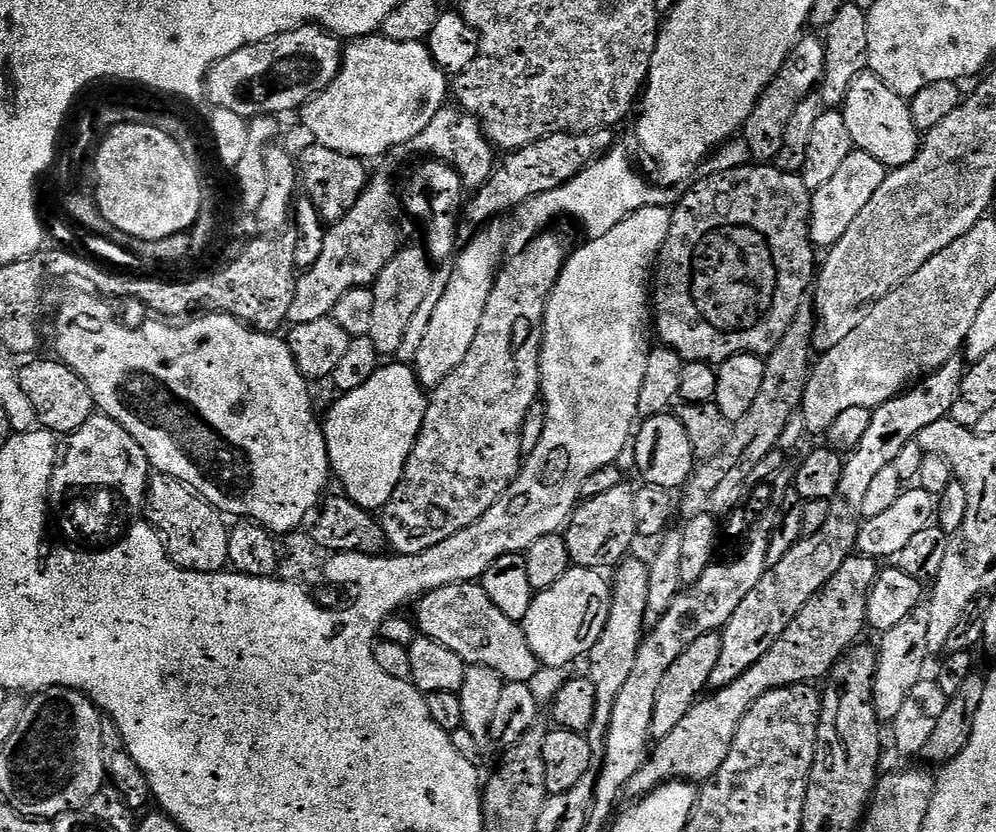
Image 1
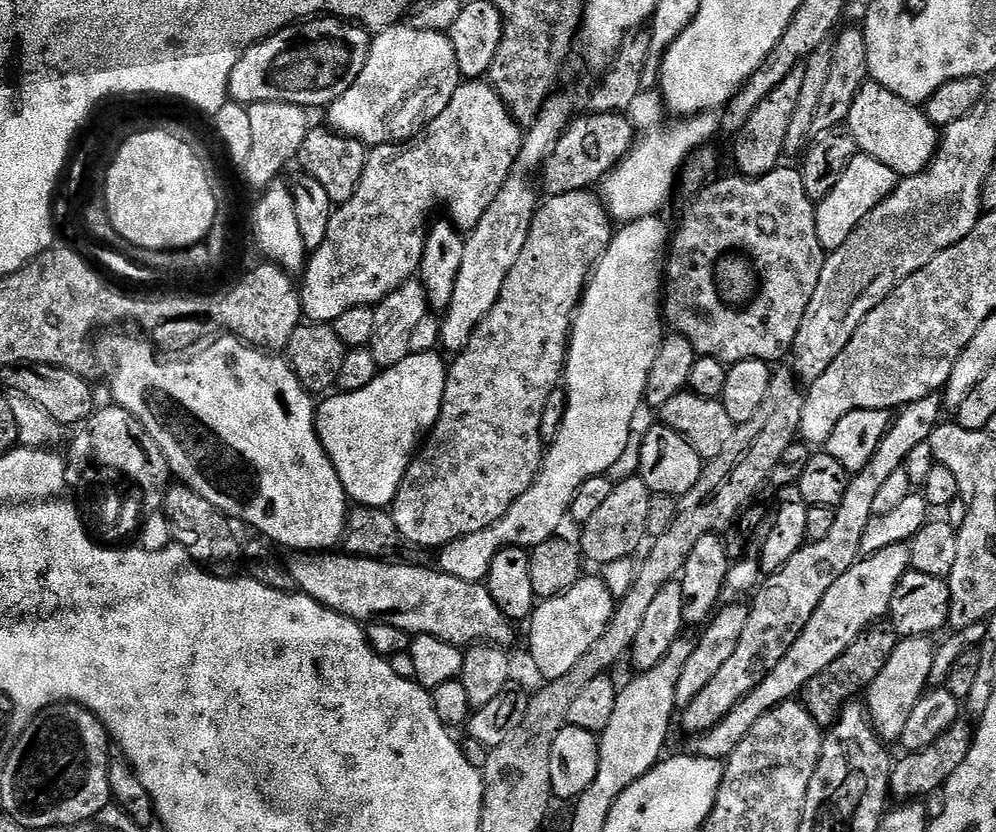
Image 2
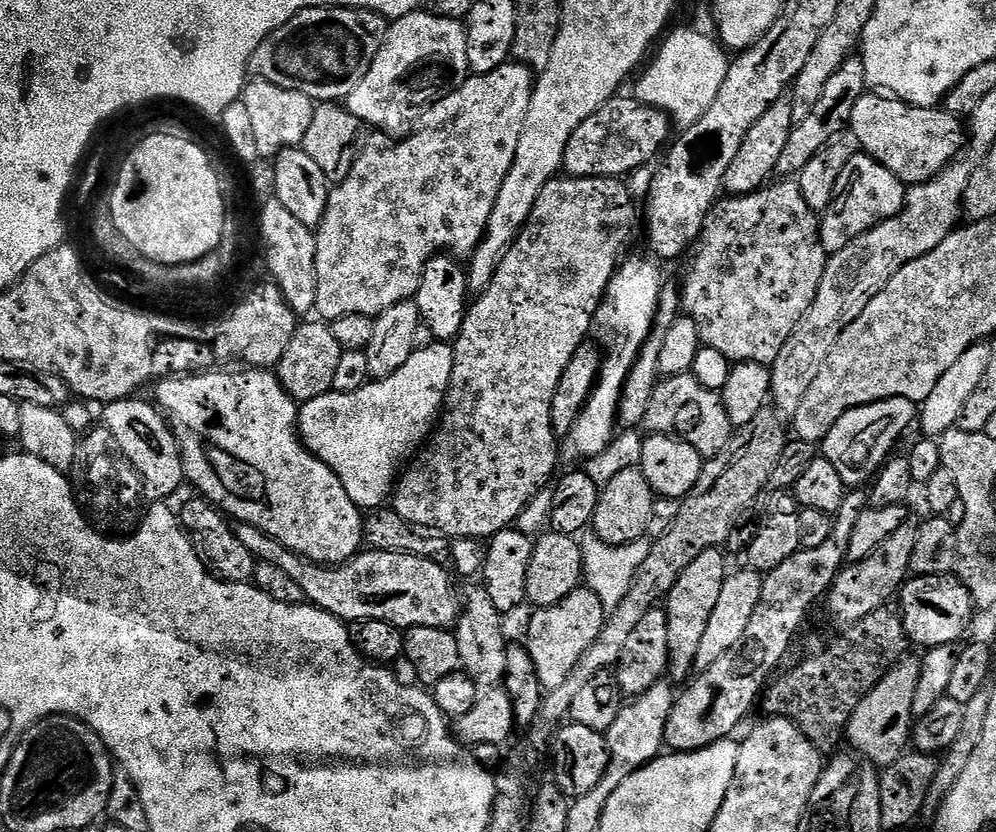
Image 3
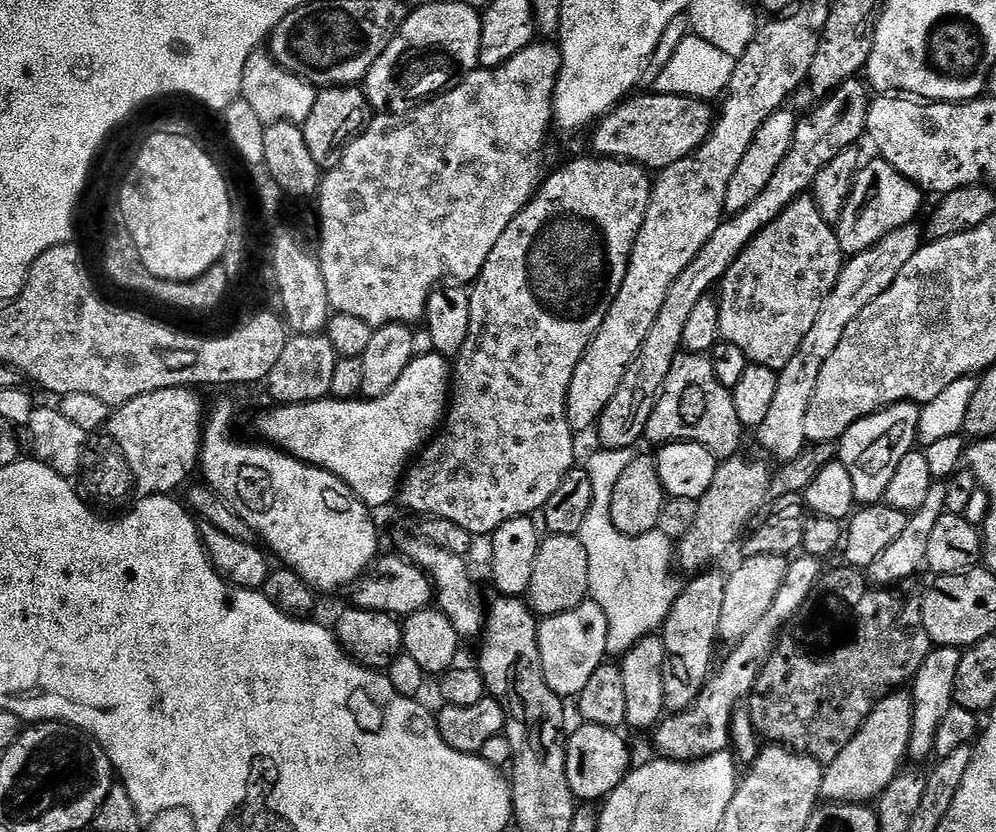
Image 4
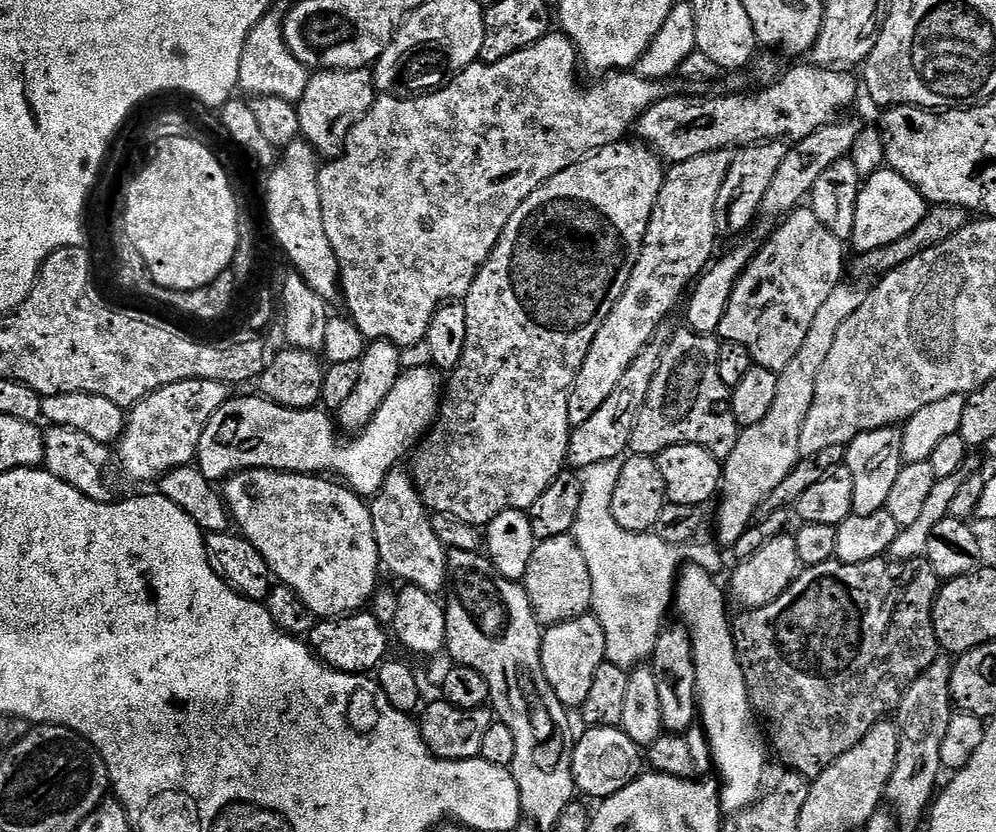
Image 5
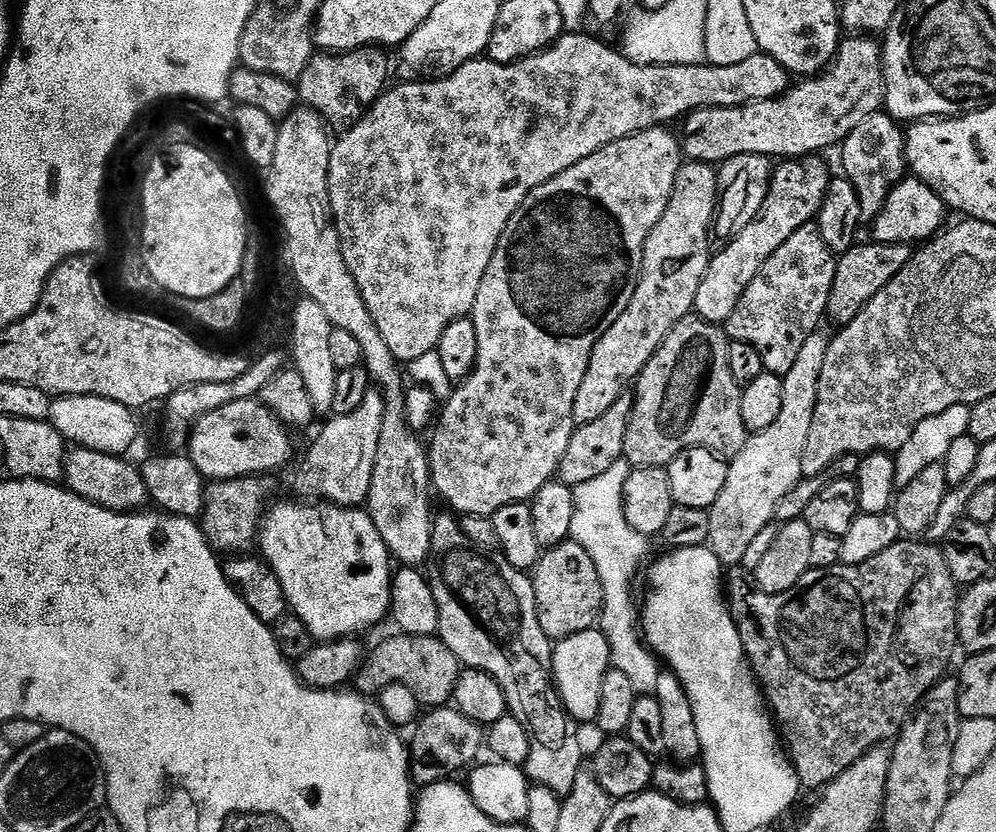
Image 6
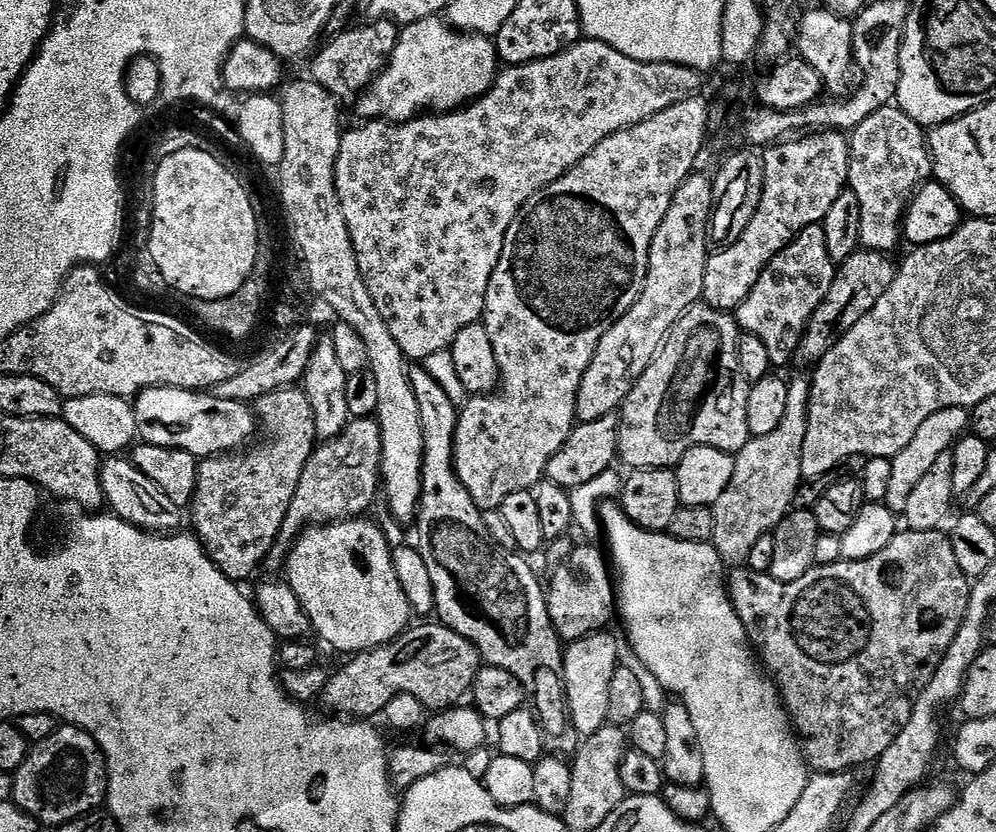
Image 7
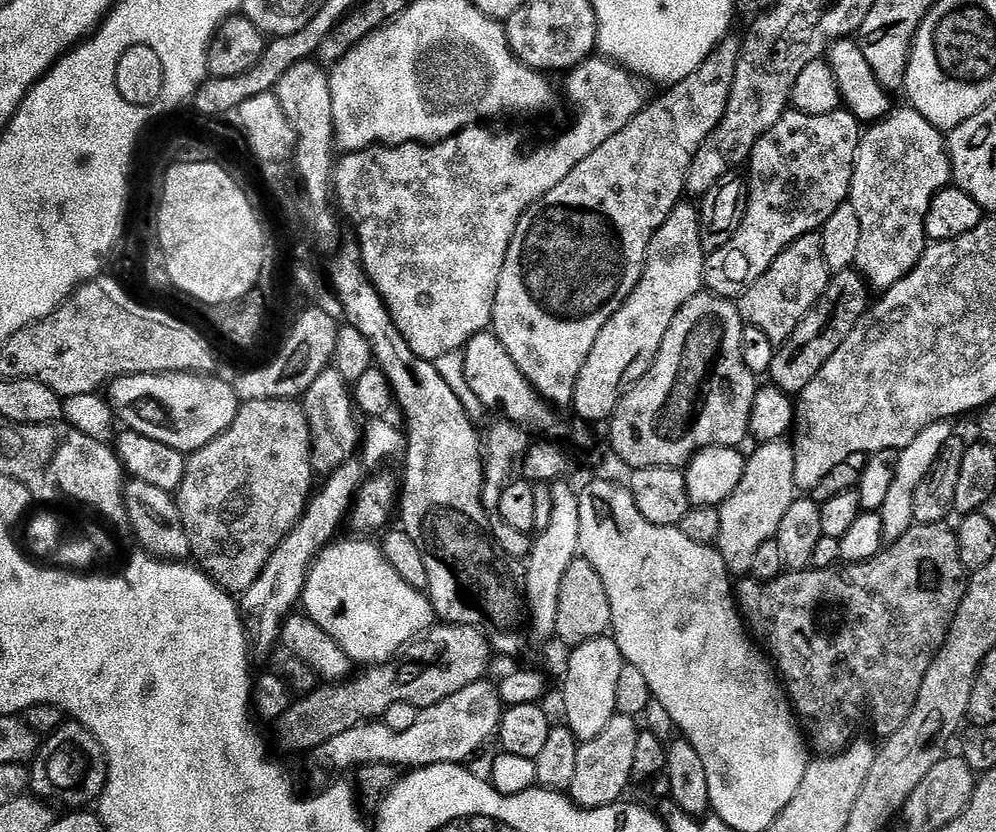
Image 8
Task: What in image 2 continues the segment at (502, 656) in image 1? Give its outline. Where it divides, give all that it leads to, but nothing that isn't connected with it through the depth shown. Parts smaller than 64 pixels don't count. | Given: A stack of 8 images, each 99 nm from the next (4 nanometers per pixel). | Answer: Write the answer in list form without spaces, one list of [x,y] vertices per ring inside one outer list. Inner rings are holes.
[[[289,551],[282,563],[293,579],[295,587],[303,595],[317,600],[324,608],[334,610],[338,614],[348,616],[357,622],[381,620],[390,622],[390,626],[398,626],[398,630],[406,630],[409,636],[433,636],[442,638],[442,642],[450,642],[461,650],[476,646],[483,642],[488,646],[508,646],[512,640],[513,621],[507,620],[498,610],[492,595],[483,583],[466,582],[462,578],[454,578],[441,572],[439,567],[423,568],[413,562],[393,562],[390,560],[371,560],[361,556],[327,552]]]

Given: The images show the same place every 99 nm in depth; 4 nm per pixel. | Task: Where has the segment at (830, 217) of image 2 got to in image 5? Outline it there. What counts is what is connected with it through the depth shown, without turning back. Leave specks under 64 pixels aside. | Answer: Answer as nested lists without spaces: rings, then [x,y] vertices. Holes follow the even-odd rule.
[[[894,170],[874,172],[869,180],[863,183],[856,203],[855,226],[850,243],[856,247],[857,253],[890,246],[890,242],[898,242],[898,238],[910,234],[910,230],[914,230],[914,226],[918,226],[918,222],[926,218],[929,210],[929,201],[925,200],[920,189],[902,174]]]

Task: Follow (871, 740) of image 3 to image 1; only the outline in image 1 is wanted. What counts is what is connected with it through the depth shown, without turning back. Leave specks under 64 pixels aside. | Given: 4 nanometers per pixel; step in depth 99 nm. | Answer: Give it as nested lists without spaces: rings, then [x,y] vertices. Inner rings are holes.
[[[916,614],[894,626],[894,630],[883,633],[881,640],[884,641],[878,644],[878,663],[874,678],[874,706],[876,717],[881,722],[895,722],[906,698],[910,698],[910,690],[914,690],[914,686],[918,686],[918,682],[925,679],[924,667],[930,659],[926,640],[927,629],[927,619]]]

